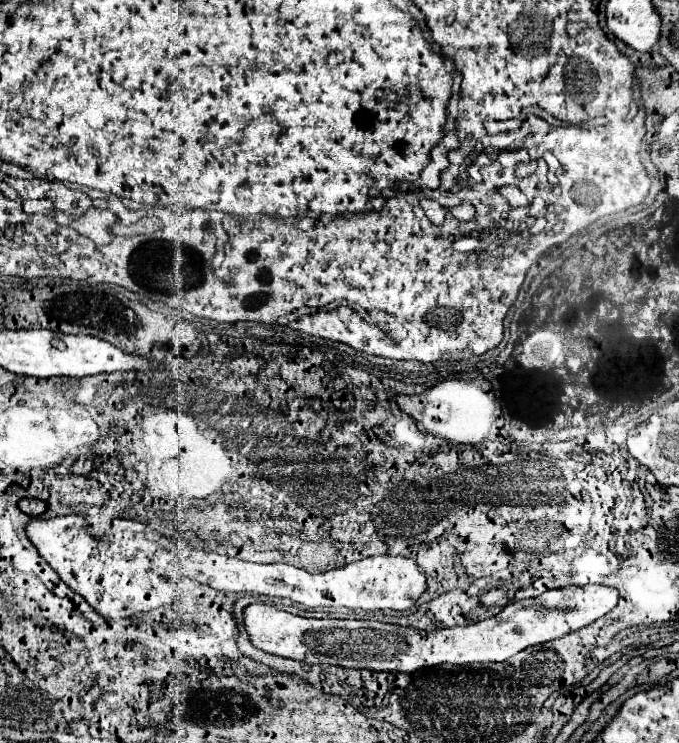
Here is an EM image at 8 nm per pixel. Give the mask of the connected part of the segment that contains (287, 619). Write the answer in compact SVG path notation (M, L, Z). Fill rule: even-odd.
M585 585L553 589L549 591L549 595L543 597L515 601L507 605L499 615L481 623L437 629L431 633L379 621L305 619L265 603L253 603L243 609L243 627L249 635L251 645L271 655L289 657L309 665L341 665L371 671L413 673L421 667L433 667L441 663L467 665L507 661L509 657L531 645L559 639L597 621L617 605L619 593L617 589L605 585ZM543 597L547 603L543 603Z

